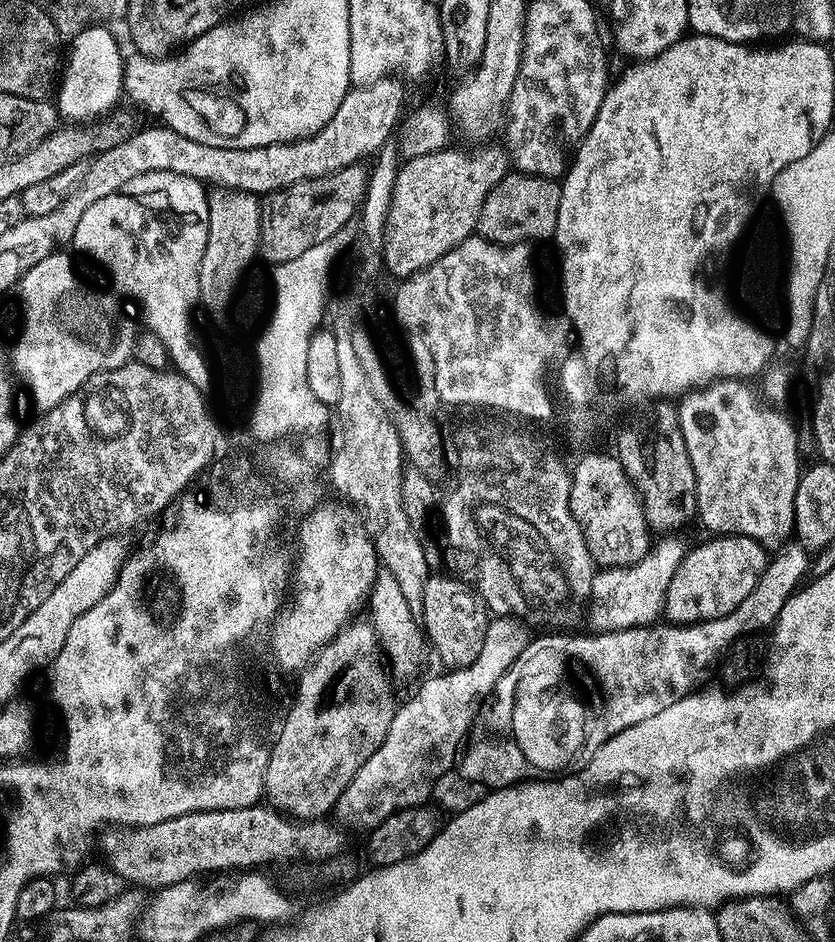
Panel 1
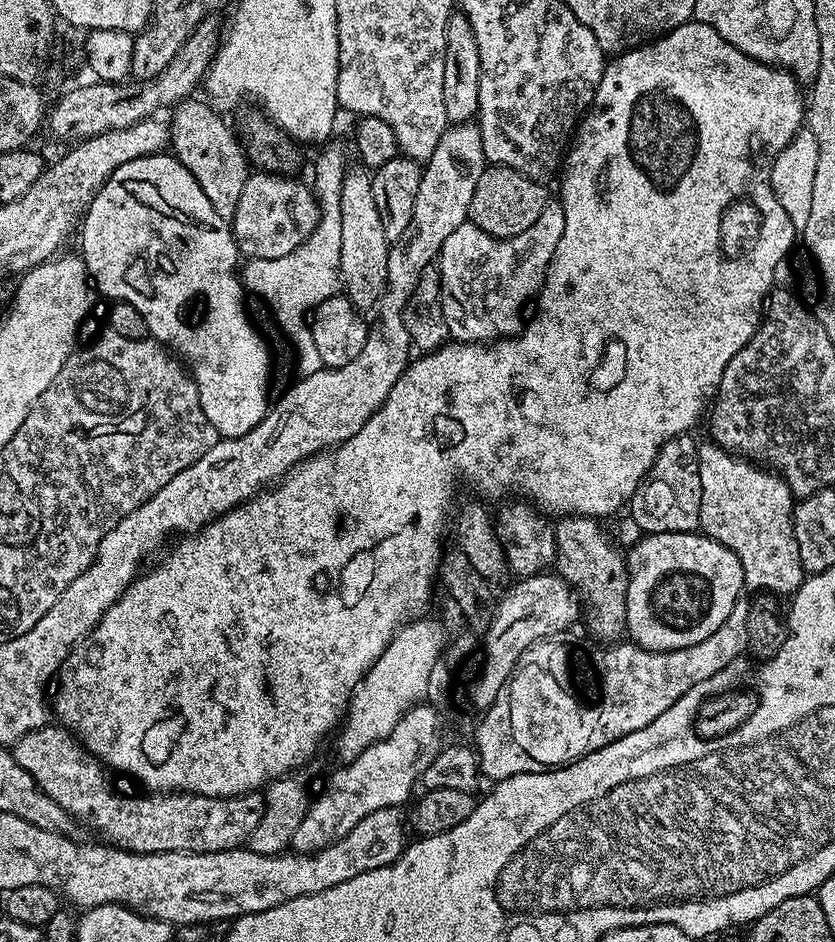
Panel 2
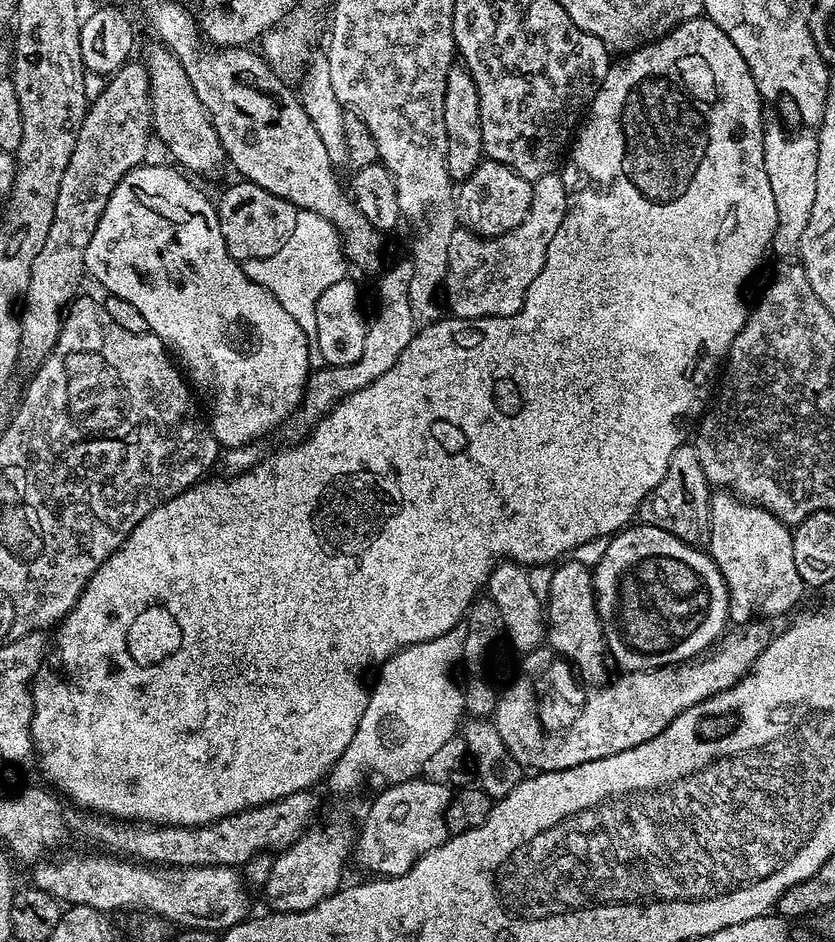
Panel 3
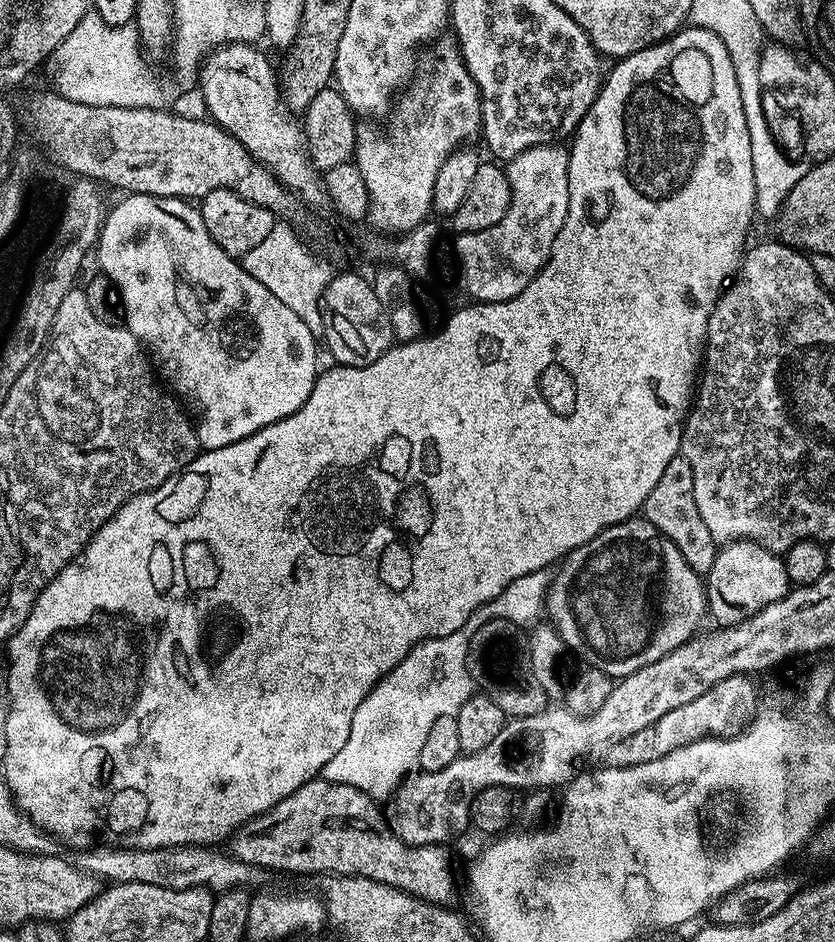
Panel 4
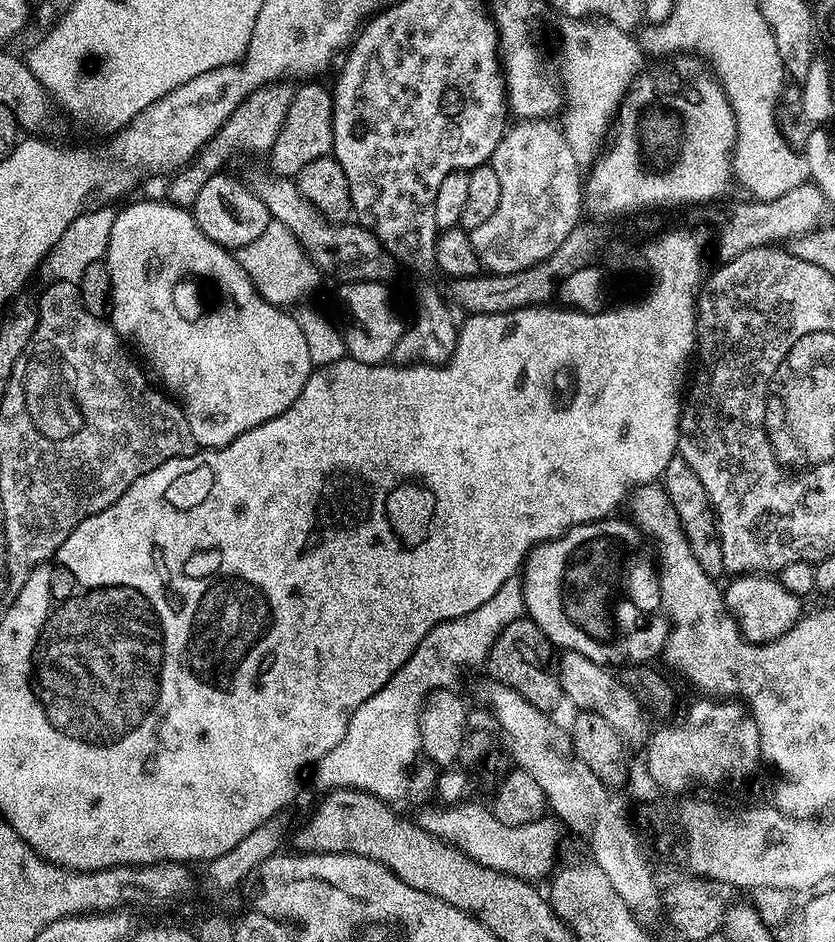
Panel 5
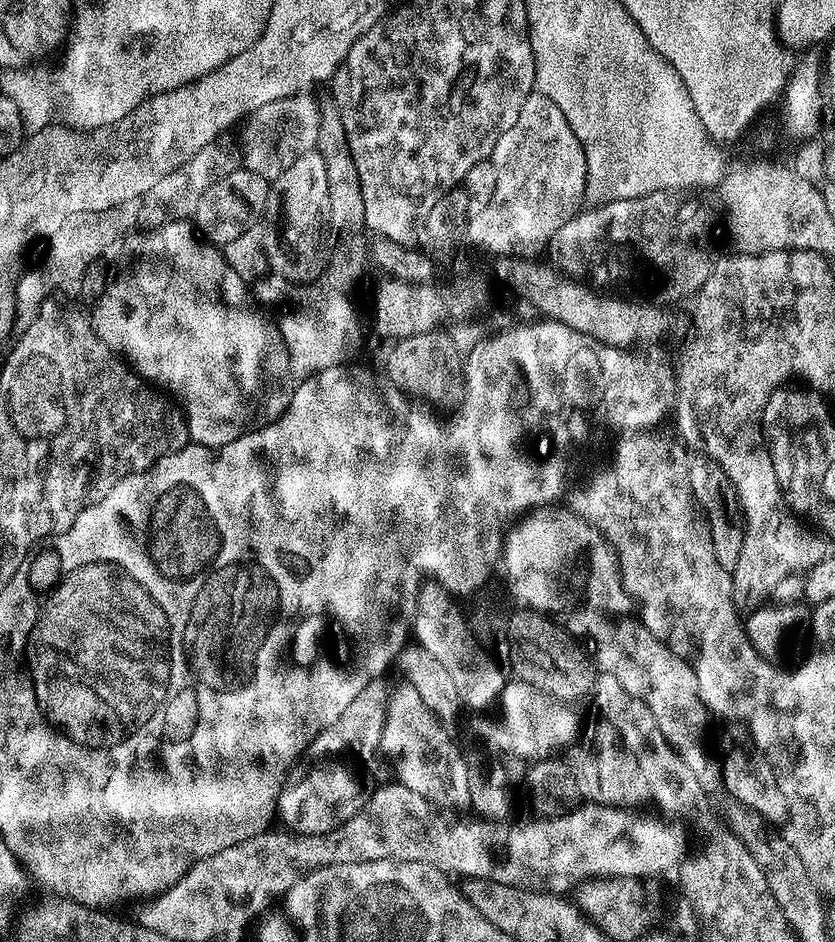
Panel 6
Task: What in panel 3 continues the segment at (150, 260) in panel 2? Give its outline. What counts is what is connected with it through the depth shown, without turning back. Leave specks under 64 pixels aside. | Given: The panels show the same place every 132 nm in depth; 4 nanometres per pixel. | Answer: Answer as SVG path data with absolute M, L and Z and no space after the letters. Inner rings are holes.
M145 163L125 174L118 182L114 194L106 202L106 210L100 219L98 230L94 230L94 238L90 238L90 246L86 246L86 262L84 267L89 277L93 276L105 289L105 293L126 298L126 302L139 310L142 318L146 318L146 326L153 336L159 338L168 349L169 353L178 361L178 364L188 364L188 368L183 371L183 375L190 381L191 387L198 393L199 399L208 403L207 415L210 417L210 427L216 443L225 449L243 448L244 445L259 441L259 436L264 436L279 420L284 419L292 410L301 407L304 399L304 389L308 383L310 367L308 368L308 348L310 352L310 337L282 310L282 306L262 286L258 286L250 278L246 278L243 267L226 250L226 238L222 238L222 226L218 222L215 203L207 200L190 181L179 167L171 166L167 168L164 164ZM168 224L192 224L192 228L168 228ZM192 236L200 236L204 240L204 256L192 256Z

